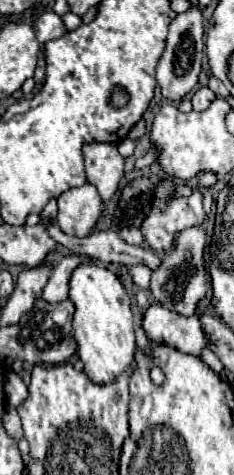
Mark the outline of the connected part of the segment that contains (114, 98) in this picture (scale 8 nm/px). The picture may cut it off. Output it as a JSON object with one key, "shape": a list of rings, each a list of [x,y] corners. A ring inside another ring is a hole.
{"shape":[[[116,86],[114,88],[114,92],[110,94],[110,106],[112,108],[122,108],[122,106],[126,106],[128,104],[128,100],[130,100],[130,96],[128,96],[128,92],[124,90],[124,88],[120,88],[120,86]]]}

